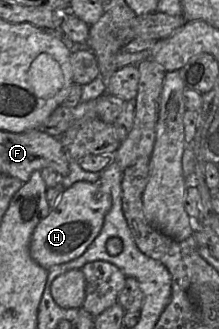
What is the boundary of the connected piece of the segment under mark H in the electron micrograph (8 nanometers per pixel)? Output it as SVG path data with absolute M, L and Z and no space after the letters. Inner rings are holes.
M78 181L66 188L55 207L42 219L31 237L30 256L49 270L54 265L71 261L84 253L100 233L106 213L112 206L112 197L98 182Z

